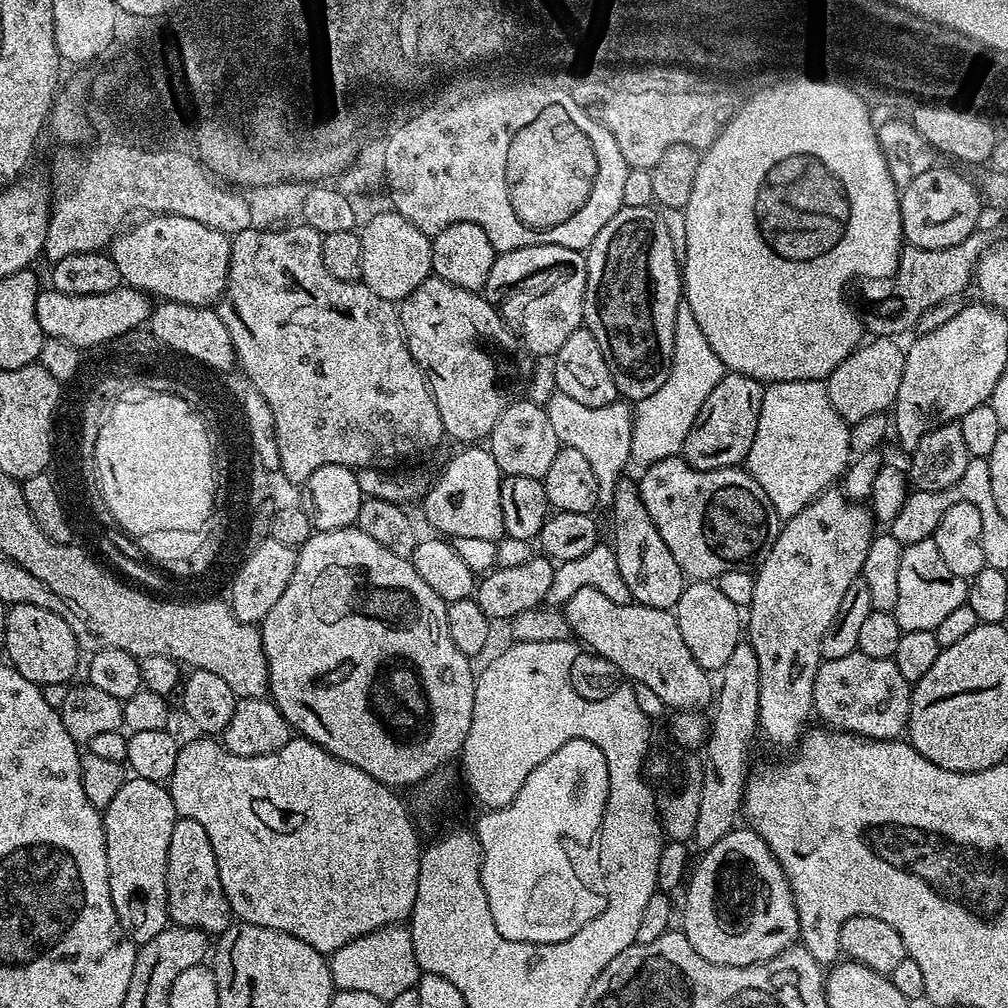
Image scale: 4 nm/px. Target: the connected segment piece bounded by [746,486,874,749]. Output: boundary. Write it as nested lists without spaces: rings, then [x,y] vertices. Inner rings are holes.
[[[839,487],[814,497],[797,516],[783,521],[778,538],[755,569],[753,600],[746,612],[746,641],[758,658],[760,711],[759,731],[772,744],[791,749],[806,731],[808,715],[813,715],[812,695],[814,678],[822,663],[820,647],[838,606],[846,595],[850,582],[861,579],[860,571],[866,562],[866,550],[874,535],[874,517],[863,503],[848,499]]]

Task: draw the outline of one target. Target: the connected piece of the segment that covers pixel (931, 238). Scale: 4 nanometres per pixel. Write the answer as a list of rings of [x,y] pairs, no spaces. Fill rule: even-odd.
[[[933,166],[926,170],[926,174],[918,174],[914,182],[903,185],[900,192],[900,217],[902,218],[902,230],[904,240],[919,248],[945,248],[946,246],[958,246],[971,232],[977,231],[980,220],[980,208],[982,209],[982,196],[977,185],[972,184],[960,172],[952,168],[940,168]]]

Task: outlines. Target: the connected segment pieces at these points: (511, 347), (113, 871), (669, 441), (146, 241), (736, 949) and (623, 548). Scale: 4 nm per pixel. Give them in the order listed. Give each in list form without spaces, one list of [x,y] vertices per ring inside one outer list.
[[[434,275],[424,280],[422,286],[418,286],[418,290],[411,292],[405,300],[399,301],[398,311],[410,354],[424,372],[432,388],[434,402],[438,402],[438,414],[442,414],[445,433],[456,440],[464,440],[460,442],[480,442],[491,436],[494,422],[502,418],[502,410],[506,410],[506,406],[526,388],[526,374],[524,378],[520,360],[516,357],[517,333],[504,323],[494,305],[480,292],[456,288]]]
[[[139,778],[125,779],[122,790],[114,797],[110,806],[103,809],[104,841],[106,842],[106,862],[110,878],[110,898],[118,914],[118,922],[132,943],[139,946],[158,938],[169,927],[168,891],[166,890],[166,866],[170,850],[170,834],[178,819],[176,807],[164,784]]]
[[[681,302],[674,318],[674,350],[666,382],[662,382],[662,386],[658,386],[654,394],[649,394],[647,398],[635,401],[634,404],[633,437],[630,438],[631,459],[640,463],[640,466],[647,466],[662,462],[662,458],[681,455],[686,434],[690,434],[694,418],[698,418],[698,410],[702,410],[706,398],[710,398],[714,386],[722,382],[725,374],[722,358],[718,358],[718,354],[714,354],[714,346],[706,342],[706,334],[702,334],[698,318],[694,318],[687,303]]]
[[[149,215],[141,224],[134,225],[132,232],[121,231],[110,245],[114,266],[118,266],[121,281],[127,287],[137,288],[140,292],[148,293],[149,297],[159,298],[161,301],[172,300],[175,304],[189,304],[199,308],[215,305],[219,301],[232,265],[231,253],[232,242],[227,235],[191,218],[169,215]]]
[[[736,826],[731,832],[726,833],[713,848],[705,851],[700,857],[702,857],[700,865],[697,868],[695,865],[694,871],[686,884],[688,893],[684,896],[684,925],[682,925],[682,931],[690,942],[690,946],[694,946],[694,950],[698,950],[698,954],[702,954],[702,958],[706,958],[706,962],[718,962],[718,966],[750,966],[758,962],[766,962],[770,958],[782,954],[782,950],[793,947],[800,940],[798,910],[794,906],[794,898],[788,885],[788,879],[782,870],[782,866],[774,858],[770,846],[766,846],[766,842],[762,842],[760,835],[747,826]]]
[[[621,478],[614,490],[612,515],[612,537],[610,543],[616,553],[618,570],[622,582],[628,587],[628,595],[642,606],[675,609],[678,598],[682,598],[686,577],[682,566],[670,554],[670,546],[662,542],[658,526],[650,518],[646,506],[640,497],[640,489],[627,478]]]

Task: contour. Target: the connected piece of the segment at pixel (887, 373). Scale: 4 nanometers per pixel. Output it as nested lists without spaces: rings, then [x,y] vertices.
[[[872,338],[861,343],[828,375],[830,403],[848,425],[867,418],[869,414],[887,413],[898,398],[898,385],[902,382],[905,349],[899,348],[892,338]]]

